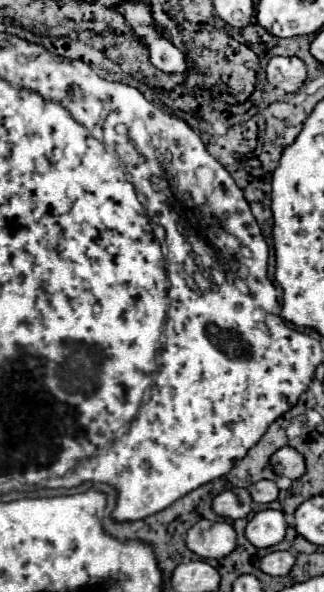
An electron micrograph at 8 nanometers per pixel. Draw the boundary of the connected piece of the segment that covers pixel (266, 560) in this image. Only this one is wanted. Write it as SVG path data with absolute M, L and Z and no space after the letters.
M270 552L260 560L260 568L270 576L286 576L292 570L294 562L296 558L290 552Z

